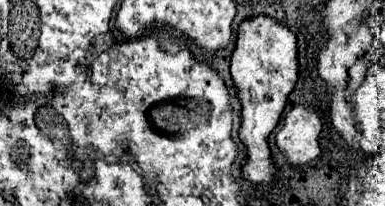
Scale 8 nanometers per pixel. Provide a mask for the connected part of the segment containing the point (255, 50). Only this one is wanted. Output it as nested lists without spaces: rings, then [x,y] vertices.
[[[255,17],[251,21],[241,23],[237,47],[231,55],[231,77],[237,87],[237,99],[241,103],[241,127],[239,139],[247,149],[247,161],[241,167],[243,179],[251,185],[273,185],[277,167],[271,159],[271,151],[267,145],[269,133],[279,123],[283,113],[287,95],[291,93],[297,81],[297,45],[295,35],[275,23],[269,17]]]

